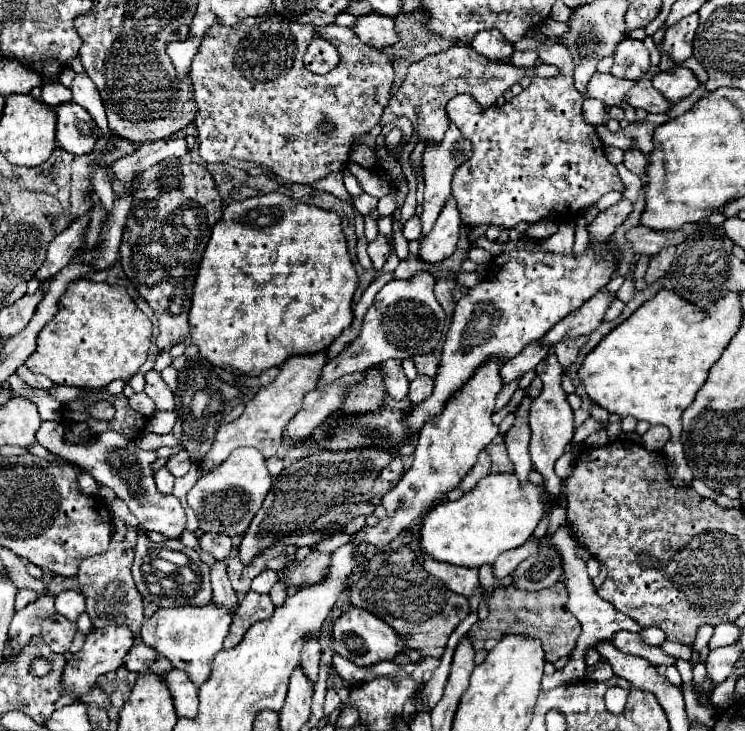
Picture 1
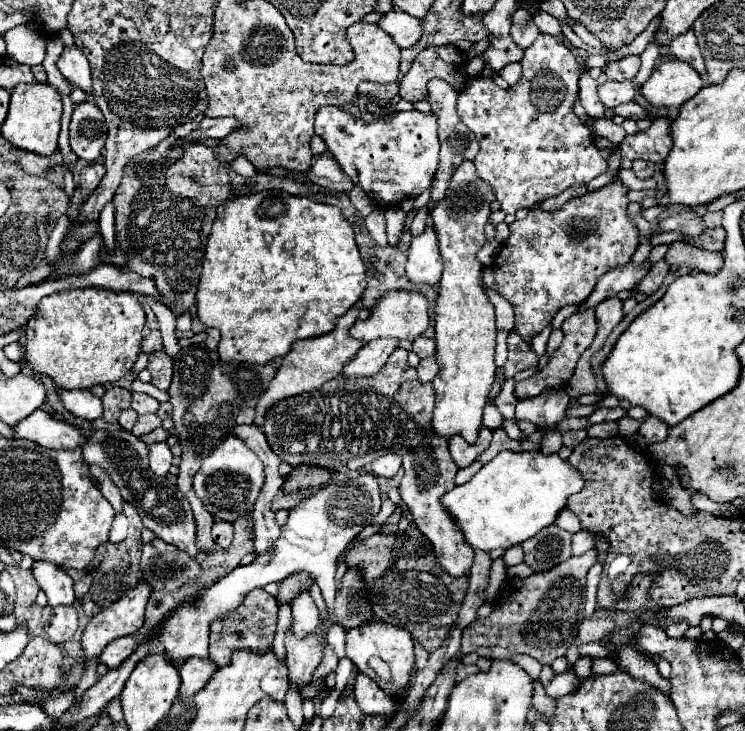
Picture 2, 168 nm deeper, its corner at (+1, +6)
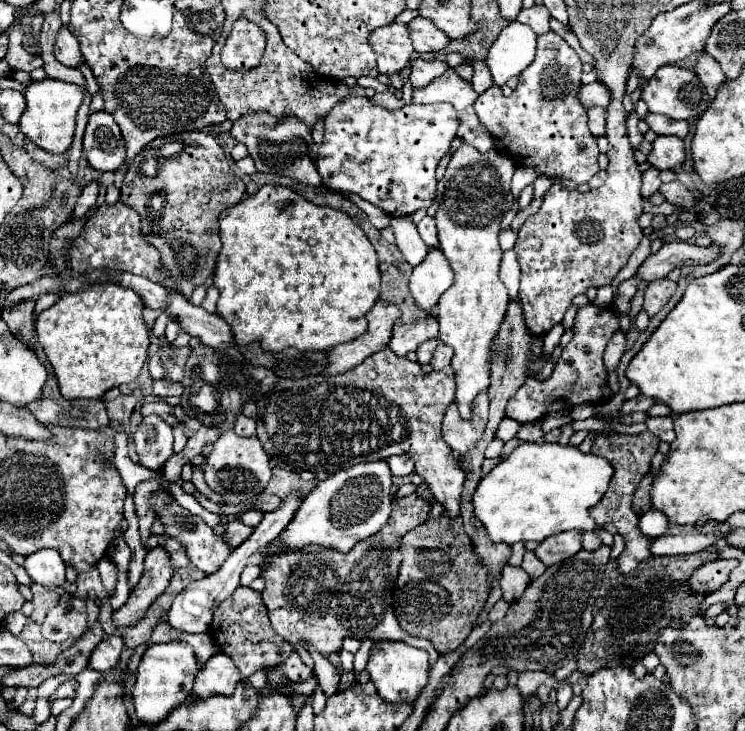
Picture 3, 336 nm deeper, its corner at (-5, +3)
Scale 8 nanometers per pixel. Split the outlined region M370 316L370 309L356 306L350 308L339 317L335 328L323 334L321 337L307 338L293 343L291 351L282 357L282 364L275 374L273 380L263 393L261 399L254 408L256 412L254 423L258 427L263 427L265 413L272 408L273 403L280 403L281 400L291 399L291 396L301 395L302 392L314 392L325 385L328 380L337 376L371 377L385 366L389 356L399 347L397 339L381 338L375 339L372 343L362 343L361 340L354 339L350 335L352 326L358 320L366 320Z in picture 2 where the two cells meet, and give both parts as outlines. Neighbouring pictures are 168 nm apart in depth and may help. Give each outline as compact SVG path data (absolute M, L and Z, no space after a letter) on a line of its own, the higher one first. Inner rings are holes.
M360 306L350 308L348 312L339 317L335 328L331 332L323 334L321 337L307 338L306 340L294 342L291 351L282 357L282 364L277 374L271 380L266 392L261 396L257 407L254 408L256 412L254 423L258 427L263 427L265 413L268 413L273 403L291 399L291 396L301 395L302 392L314 392L325 385L328 380L342 375L344 366L350 360L354 360L359 350L365 346L365 343L362 343L361 340L354 339L350 335L352 326L358 320L366 320L368 316L370 316L370 309Z
M381 338L372 343L365 343L359 350L354 360L350 360L342 372L342 376L352 378L354 376L371 377L385 366L389 356L399 347L397 339Z

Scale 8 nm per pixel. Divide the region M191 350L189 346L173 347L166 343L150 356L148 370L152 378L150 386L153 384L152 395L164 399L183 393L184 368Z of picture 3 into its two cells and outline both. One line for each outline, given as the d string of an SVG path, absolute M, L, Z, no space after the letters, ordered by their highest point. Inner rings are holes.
M163 344L149 358L148 370L151 380L166 380L173 383L182 382L184 368L192 348L189 346L173 347Z
M151 380L150 386L153 384L153 389L150 389L152 395L159 398L166 398L169 396L180 396L183 393L184 387L182 382L173 383L166 380Z

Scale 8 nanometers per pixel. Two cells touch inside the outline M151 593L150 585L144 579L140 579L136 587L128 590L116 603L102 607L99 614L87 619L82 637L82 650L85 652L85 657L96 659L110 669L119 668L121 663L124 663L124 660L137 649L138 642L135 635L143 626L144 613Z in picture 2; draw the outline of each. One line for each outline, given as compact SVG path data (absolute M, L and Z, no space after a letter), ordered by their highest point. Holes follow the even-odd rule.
M140 579L136 587L128 590L127 593L120 597L116 603L108 607L102 607L99 614L87 619L87 624L82 637L82 650L86 658L97 659L105 647L112 643L113 640L120 639L122 636L136 635L139 628L143 626L144 613L147 601L151 597L152 588L144 579Z
M135 635L122 636L120 639L113 640L112 643L105 647L104 652L96 659L100 664L107 668L116 669L136 651L138 642Z

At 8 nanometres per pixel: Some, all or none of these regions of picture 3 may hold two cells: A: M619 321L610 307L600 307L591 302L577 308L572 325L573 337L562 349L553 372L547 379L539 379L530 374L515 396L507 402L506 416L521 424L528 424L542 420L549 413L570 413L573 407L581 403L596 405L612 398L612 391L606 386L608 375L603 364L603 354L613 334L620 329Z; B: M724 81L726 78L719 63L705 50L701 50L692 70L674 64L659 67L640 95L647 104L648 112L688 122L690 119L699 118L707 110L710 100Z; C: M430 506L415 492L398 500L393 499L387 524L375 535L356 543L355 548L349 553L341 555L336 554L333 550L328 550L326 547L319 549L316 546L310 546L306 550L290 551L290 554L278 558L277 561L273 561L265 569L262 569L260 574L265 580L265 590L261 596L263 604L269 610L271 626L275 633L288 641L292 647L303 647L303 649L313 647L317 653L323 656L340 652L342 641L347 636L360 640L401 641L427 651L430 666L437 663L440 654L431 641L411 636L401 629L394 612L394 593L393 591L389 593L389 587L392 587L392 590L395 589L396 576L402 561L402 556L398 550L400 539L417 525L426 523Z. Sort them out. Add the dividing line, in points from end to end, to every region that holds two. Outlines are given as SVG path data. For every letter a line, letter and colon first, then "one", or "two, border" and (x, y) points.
A: one
B: two, border (693, 70), (702, 84), (711, 98)
C: one

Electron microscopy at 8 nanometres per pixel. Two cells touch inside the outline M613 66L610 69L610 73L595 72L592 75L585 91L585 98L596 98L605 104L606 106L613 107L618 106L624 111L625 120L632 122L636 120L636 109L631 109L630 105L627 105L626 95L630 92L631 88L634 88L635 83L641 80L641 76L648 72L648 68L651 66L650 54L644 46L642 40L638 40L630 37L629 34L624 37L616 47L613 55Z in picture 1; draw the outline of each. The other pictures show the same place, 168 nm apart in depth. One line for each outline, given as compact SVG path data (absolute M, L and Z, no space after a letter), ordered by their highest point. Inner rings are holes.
M629 34L620 41L613 57L614 65L609 74L616 76L616 78L637 82L651 66L650 54L642 40L632 38Z
M595 72L592 75L585 91L585 98L596 98L606 106L618 106L624 111L625 120L632 122L636 120L636 109L631 109L627 105L626 95L634 88L635 80L626 80L625 78L616 78L612 74Z

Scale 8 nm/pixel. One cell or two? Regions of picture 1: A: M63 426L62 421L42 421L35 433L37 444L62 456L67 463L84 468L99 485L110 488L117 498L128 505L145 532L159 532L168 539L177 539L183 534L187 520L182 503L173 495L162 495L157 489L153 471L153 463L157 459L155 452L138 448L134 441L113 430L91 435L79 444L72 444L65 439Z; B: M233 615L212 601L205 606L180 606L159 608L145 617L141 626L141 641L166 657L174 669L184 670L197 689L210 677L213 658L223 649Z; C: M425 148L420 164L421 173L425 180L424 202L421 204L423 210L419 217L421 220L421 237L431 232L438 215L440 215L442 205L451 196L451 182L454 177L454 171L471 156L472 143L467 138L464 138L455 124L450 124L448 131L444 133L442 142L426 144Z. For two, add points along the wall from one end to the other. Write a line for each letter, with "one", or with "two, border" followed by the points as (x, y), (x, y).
A: one
B: one
C: one

